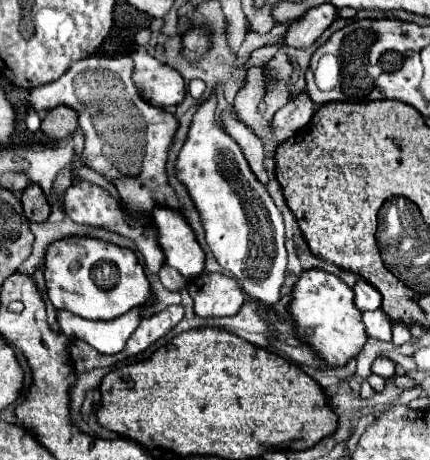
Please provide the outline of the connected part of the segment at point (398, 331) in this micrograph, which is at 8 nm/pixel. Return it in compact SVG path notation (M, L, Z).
M395 323L395 325L393 325L393 339L391 339L391 343L393 343L395 347L399 347L399 345L409 343L409 341L411 341L409 327L403 325L403 323Z

